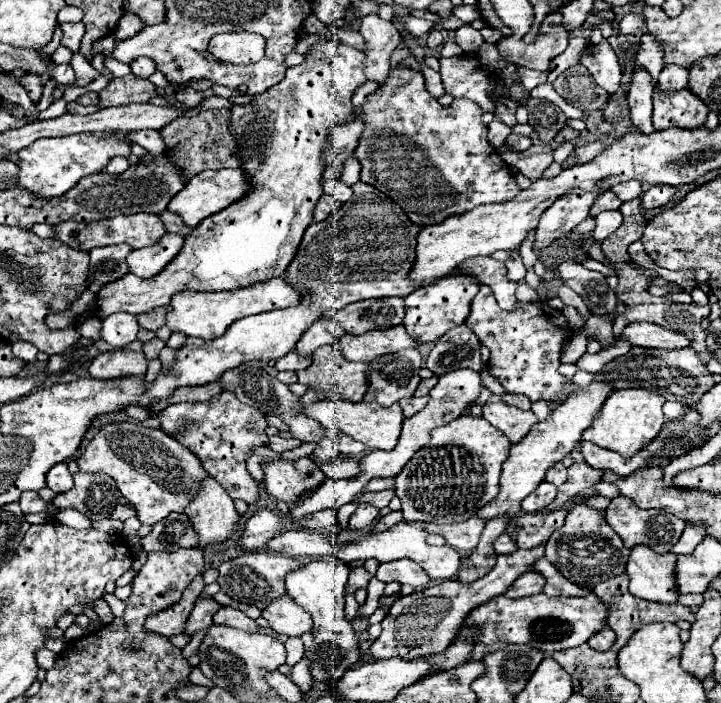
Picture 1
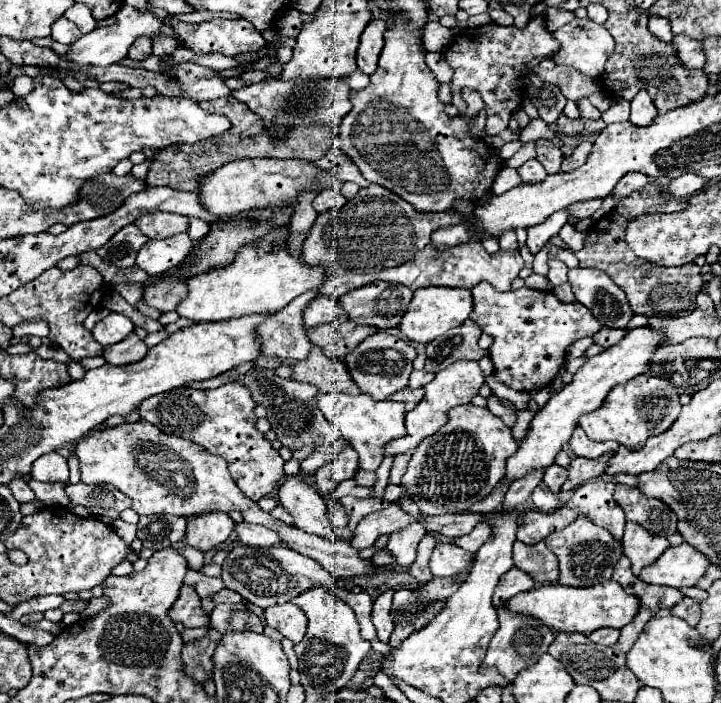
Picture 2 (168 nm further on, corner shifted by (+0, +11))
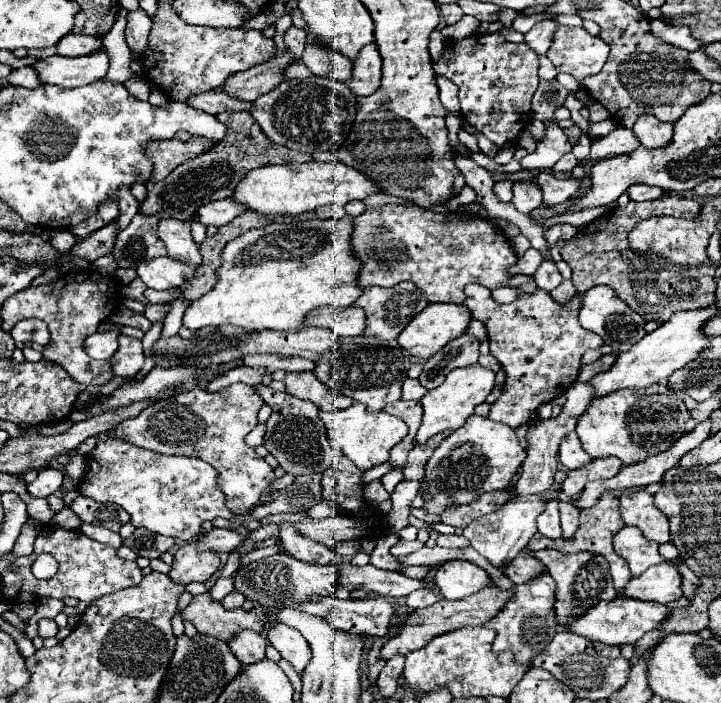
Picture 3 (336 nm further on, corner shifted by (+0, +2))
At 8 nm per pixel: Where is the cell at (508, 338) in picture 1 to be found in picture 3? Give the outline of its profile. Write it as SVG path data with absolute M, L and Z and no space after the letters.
M469 284L465 296L465 306L471 316L481 320L487 328L491 356L499 360L507 374L501 396L491 404L489 418L513 428L523 448L527 448L525 432L535 418L537 406L567 392L577 380L585 350L603 346L603 338L579 324L577 314L581 296L559 306L545 290L537 290L533 294L521 294L521 298L511 304L499 304L491 298L491 290L479 284Z

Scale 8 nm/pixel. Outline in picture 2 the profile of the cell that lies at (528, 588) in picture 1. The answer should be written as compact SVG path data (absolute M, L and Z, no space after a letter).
M513 567L499 579L499 585L493 593L493 605L499 609L503 605L503 601L507 601L507 597L515 597L515 593L533 589L533 585L535 585L535 581L527 573Z

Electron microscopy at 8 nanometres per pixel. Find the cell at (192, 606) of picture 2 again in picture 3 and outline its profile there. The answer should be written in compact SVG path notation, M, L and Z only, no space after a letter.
M199 594L193 596L191 604L181 610L181 618L183 622L191 622L197 632L229 642L233 634L243 628L261 632L267 622L267 612L261 606L255 606L251 612L245 612L243 608L225 610L221 602L211 600L209 594Z

